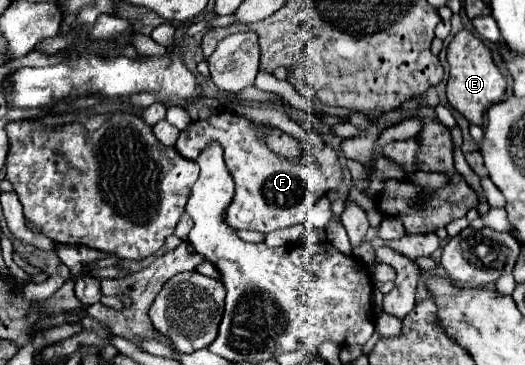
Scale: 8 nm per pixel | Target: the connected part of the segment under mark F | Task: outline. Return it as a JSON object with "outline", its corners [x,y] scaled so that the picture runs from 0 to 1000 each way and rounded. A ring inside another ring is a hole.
{"outline":[[[411,307],[392,329],[362,334],[350,356],[343,356],[343,373],[331,400],[347,427],[373,438],[377,416],[404,384],[427,400],[427,438],[446,488],[450,526],[438,570],[430,575],[430,608],[450,630],[472,625],[510,641],[518,630],[579,608],[587,575],[602,559],[602,548],[629,526],[648,488],[648,449],[632,400],[621,395],[613,411],[598,411],[594,400],[587,400],[579,422],[579,433],[587,433],[583,444],[537,438],[533,427],[522,427],[514,405],[507,405],[499,373],[488,362],[472,323],[438,307]],[[590,532],[602,542],[594,542]]]}

